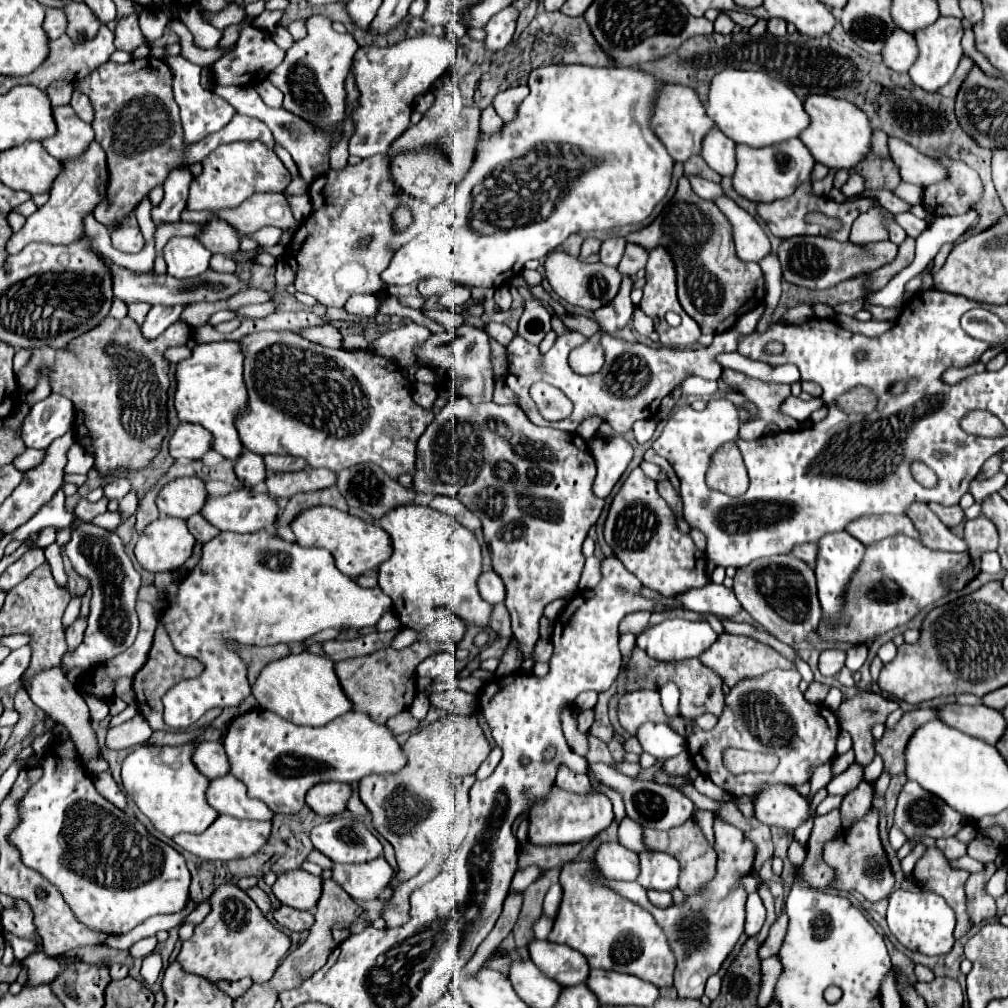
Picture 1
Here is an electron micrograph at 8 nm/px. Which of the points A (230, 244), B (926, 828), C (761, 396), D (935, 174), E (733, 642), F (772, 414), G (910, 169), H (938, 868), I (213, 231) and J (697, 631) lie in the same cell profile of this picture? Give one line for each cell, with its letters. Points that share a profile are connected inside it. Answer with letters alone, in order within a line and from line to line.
A I
B
C F
D G
E
H
J

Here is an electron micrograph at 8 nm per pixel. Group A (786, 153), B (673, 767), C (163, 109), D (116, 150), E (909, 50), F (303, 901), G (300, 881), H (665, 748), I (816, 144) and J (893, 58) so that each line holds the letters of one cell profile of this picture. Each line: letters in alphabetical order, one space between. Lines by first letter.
A
B
C D
E J
F G
H
I

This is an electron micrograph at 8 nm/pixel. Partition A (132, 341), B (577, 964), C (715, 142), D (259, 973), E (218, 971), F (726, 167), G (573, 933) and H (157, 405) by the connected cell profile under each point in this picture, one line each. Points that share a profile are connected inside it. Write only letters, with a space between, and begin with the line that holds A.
A H
B
C F
D E
G

